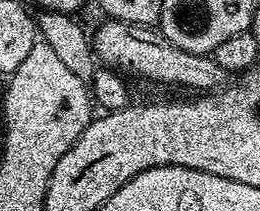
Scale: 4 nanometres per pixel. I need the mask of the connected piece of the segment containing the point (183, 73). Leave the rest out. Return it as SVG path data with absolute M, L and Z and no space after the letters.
M104 20L104 23L97 28L96 36L94 34L91 43L95 57L105 67L115 68L125 75L137 74L138 77L149 78L152 82L174 82L186 86L190 92L215 91L223 87L229 81L227 78L230 78L229 71L222 69L215 57L186 52L170 44L170 40L166 40L163 34L150 26Z

